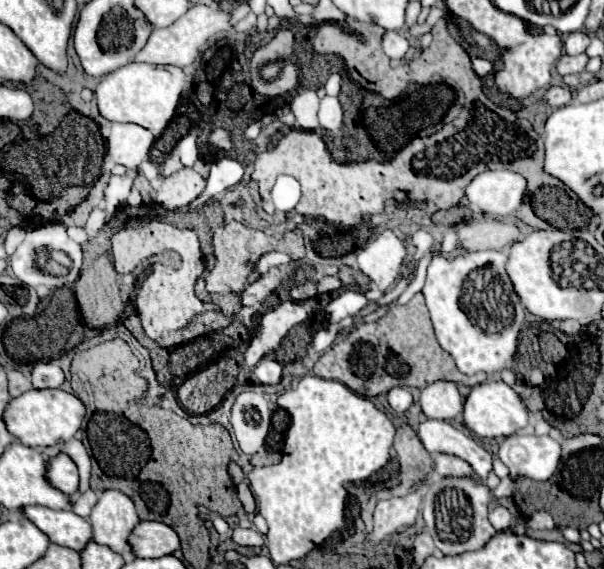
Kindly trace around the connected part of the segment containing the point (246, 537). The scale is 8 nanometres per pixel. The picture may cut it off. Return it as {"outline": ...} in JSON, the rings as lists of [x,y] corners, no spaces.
{"outline":[[[233,527],[233,537],[231,537],[237,545],[243,547],[261,547],[263,545],[263,537],[257,529],[241,529],[241,527]]]}

